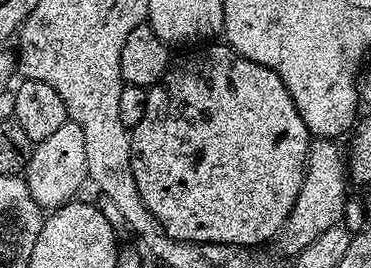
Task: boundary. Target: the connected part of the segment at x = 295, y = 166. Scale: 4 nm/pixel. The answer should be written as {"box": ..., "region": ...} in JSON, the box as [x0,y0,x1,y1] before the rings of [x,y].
{"box":[130,42,311,246],"region":[[[210,42],[205,46],[196,48],[198,49],[195,52],[190,52],[187,56],[180,57],[179,60],[177,57],[161,78],[146,93],[144,118],[140,118],[138,125],[130,132],[130,165],[132,166],[132,174],[136,178],[136,190],[140,190],[140,198],[144,202],[144,206],[148,206],[150,213],[154,215],[163,230],[174,240],[187,240],[190,244],[236,244],[239,246],[258,246],[254,244],[262,244],[265,240],[273,241],[285,226],[288,214],[300,194],[300,186],[304,182],[304,174],[306,173],[306,155],[310,149],[311,134],[304,126],[304,118],[300,118],[300,114],[296,110],[296,106],[292,102],[284,82],[280,82],[280,78],[272,70],[268,70],[268,66],[260,66],[260,62],[252,62],[248,58],[244,58],[235,48],[230,47],[225,42]]]}

